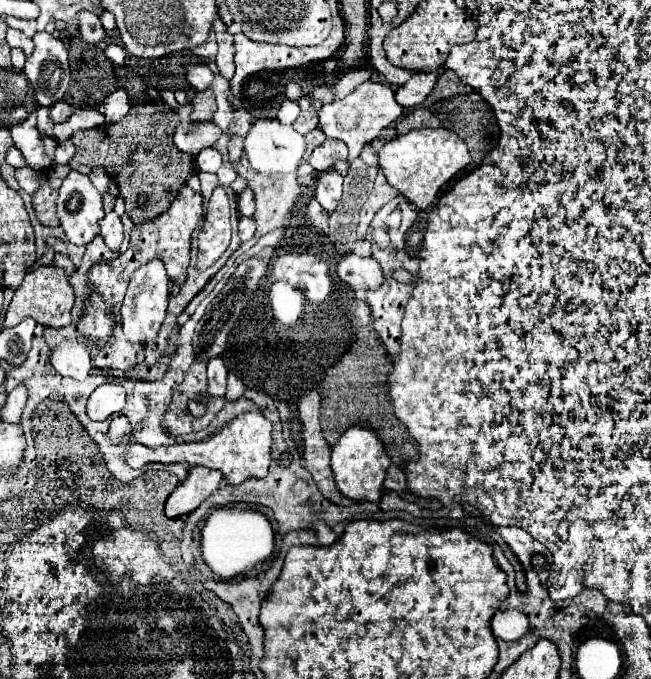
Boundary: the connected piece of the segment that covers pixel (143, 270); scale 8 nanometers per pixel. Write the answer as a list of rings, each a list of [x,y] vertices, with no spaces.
[[[152,259],[132,273],[122,307],[120,307],[120,319],[128,341],[144,345],[158,337],[158,329],[164,321],[166,307],[168,307],[168,285],[170,285],[170,279],[166,275],[162,259]]]

